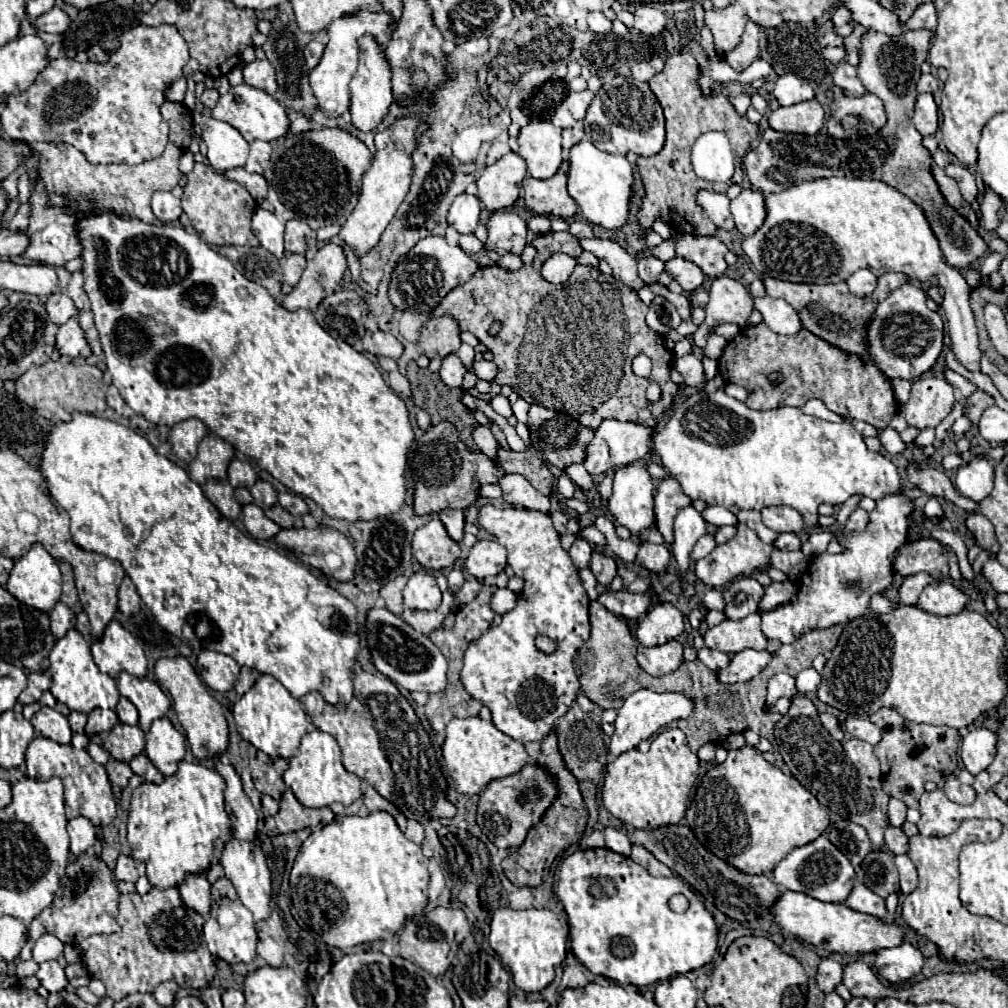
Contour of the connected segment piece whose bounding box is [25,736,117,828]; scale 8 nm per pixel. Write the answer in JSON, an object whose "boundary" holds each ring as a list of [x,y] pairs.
{"boundary":[[[37,736],[27,748],[25,764],[27,764],[27,774],[35,780],[49,780],[53,776],[61,778],[65,786],[65,804],[71,806],[75,814],[91,820],[95,828],[105,828],[107,824],[113,822],[117,804],[115,804],[115,796],[113,796],[107,772],[101,764],[97,764],[87,754],[87,750],[77,750],[71,744],[61,746],[45,736]]]}

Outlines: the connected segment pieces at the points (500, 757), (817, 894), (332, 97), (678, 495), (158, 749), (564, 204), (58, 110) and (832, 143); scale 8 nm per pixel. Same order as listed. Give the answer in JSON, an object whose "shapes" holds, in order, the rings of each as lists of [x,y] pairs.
{"shapes":[[[[453,718],[447,724],[446,738],[443,743],[444,768],[455,782],[459,794],[479,794],[491,780],[517,774],[527,762],[529,756],[521,742],[503,734],[495,728],[493,722],[475,718]]],[[[819,836],[817,840],[793,848],[773,870],[773,882],[781,890],[793,890],[793,892],[803,892],[807,896],[813,896],[823,902],[845,902],[849,892],[853,890],[853,880],[855,872],[851,862],[843,852],[839,852],[827,836]]],[[[357,12],[345,18],[335,20],[327,32],[329,32],[329,44],[325,48],[325,54],[321,58],[321,62],[311,70],[309,74],[309,82],[313,88],[313,94],[317,98],[317,104],[321,108],[321,112],[325,112],[329,118],[331,116],[343,116],[349,110],[349,80],[355,76],[357,70],[357,58],[359,58],[359,44],[357,38],[361,38],[363,34],[373,34],[383,46],[387,46],[389,36],[393,32],[395,20],[391,18],[391,14],[383,14],[383,12]]],[[[667,476],[665,480],[661,480],[655,496],[655,524],[667,542],[673,536],[675,516],[679,514],[681,508],[689,504],[691,504],[691,498],[683,494],[681,486],[677,484],[677,478]]],[[[159,718],[147,732],[145,754],[163,776],[171,776],[185,756],[185,736],[169,722],[169,718]]],[[[563,162],[557,174],[547,180],[525,176],[523,200],[535,214],[557,216],[563,220],[573,218],[577,214],[577,202],[567,194],[567,162]]],[[[137,24],[121,34],[119,48],[109,54],[105,64],[77,62],[73,58],[49,60],[47,68],[21,94],[9,96],[1,112],[3,132],[13,140],[23,142],[67,142],[85,152],[91,164],[141,164],[161,156],[167,144],[169,126],[159,108],[165,102],[165,92],[173,82],[183,78],[183,66],[189,62],[189,48],[185,38],[171,24],[145,26]]],[[[871,30],[863,36],[861,64],[857,68],[859,78],[867,92],[873,92],[885,102],[887,112],[887,124],[881,128],[881,132],[877,132],[877,138],[871,138],[871,142],[867,138],[835,140],[829,134],[803,136],[783,134],[773,128],[767,128],[757,148],[753,148],[743,158],[743,162],[751,184],[763,194],[783,192],[799,182],[829,176],[881,180],[897,192],[911,198],[923,210],[933,234],[939,240],[945,262],[957,270],[965,270],[987,252],[987,244],[977,234],[977,230],[961,214],[957,214],[955,208],[947,204],[945,198],[941,202],[941,190],[937,188],[937,182],[931,174],[933,158],[929,150],[921,144],[923,136],[911,122],[917,98],[915,84],[921,76],[921,64],[927,58],[931,36],[933,34],[929,30],[905,30],[901,36],[885,36],[881,32]]]]}

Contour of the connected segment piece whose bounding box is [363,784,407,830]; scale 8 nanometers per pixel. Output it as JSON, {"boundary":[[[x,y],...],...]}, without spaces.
{"boundary":[[[365,784],[365,788],[363,788],[363,802],[365,802],[365,806],[367,806],[371,812],[377,812],[377,810],[385,810],[385,812],[389,812],[389,814],[397,820],[399,828],[405,830],[405,824],[407,824],[405,814],[399,812],[399,808],[397,808],[395,804],[391,804],[389,800],[385,800],[385,798],[383,798],[371,784]]]}

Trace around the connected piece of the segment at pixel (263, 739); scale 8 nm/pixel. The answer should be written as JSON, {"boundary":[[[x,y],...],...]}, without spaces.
{"boundary":[[[263,674],[249,692],[243,694],[233,706],[233,716],[239,734],[251,742],[257,750],[269,754],[271,758],[291,758],[299,752],[301,736],[307,732],[307,714],[303,704],[291,696],[291,692],[273,676]]]}

